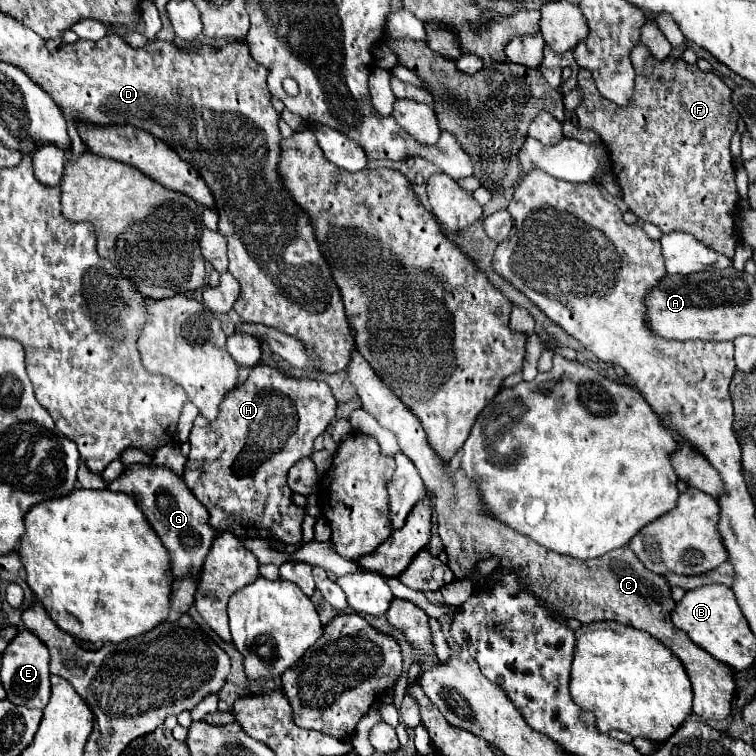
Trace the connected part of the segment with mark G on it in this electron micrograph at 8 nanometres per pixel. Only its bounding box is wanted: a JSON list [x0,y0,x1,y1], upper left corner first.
[109,464,217,580]

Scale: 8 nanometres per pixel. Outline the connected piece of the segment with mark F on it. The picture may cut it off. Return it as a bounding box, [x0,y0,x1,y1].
[575,44,739,258]

